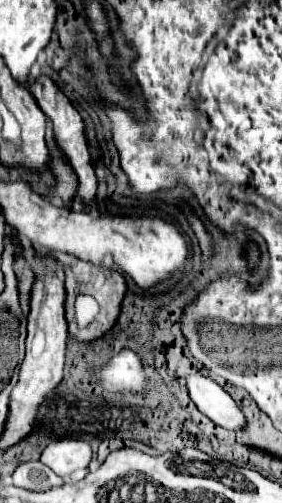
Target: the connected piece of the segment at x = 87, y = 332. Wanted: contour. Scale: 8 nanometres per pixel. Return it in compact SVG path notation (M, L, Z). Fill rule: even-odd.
M78 261L76 265L66 265L66 291L68 291L68 297L66 297L66 319L68 319L68 329L70 333L78 339L78 341L92 341L92 339L98 339L102 337L116 321L118 313L120 313L120 303L122 303L122 297L126 293L126 279L116 271L116 269L108 269L108 267L102 267L102 265L94 265L94 263L88 263L88 261ZM76 277L82 279L82 291L90 293L92 297L96 297L96 301L100 303L100 311L98 315L94 317L94 321L86 327L78 327L76 319L74 319L74 301L76 301L76 295L78 295L78 287L76 287Z

